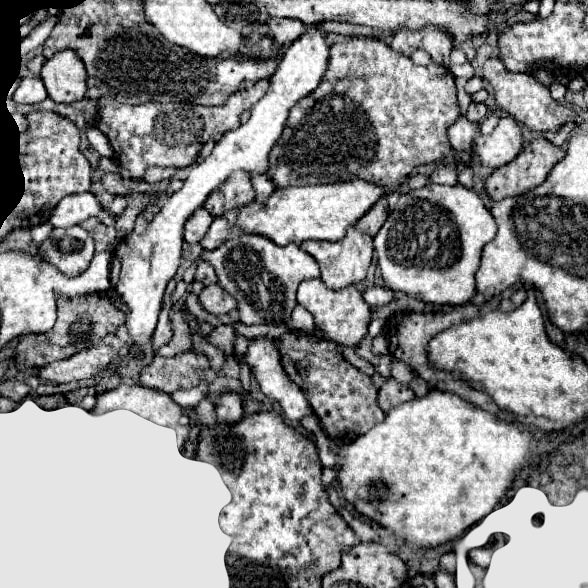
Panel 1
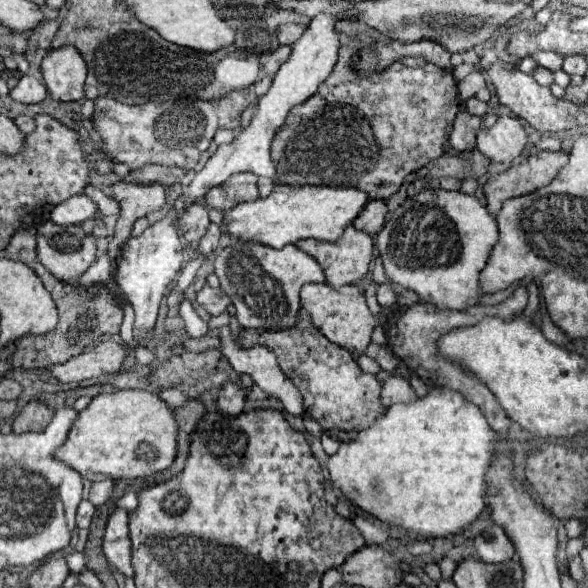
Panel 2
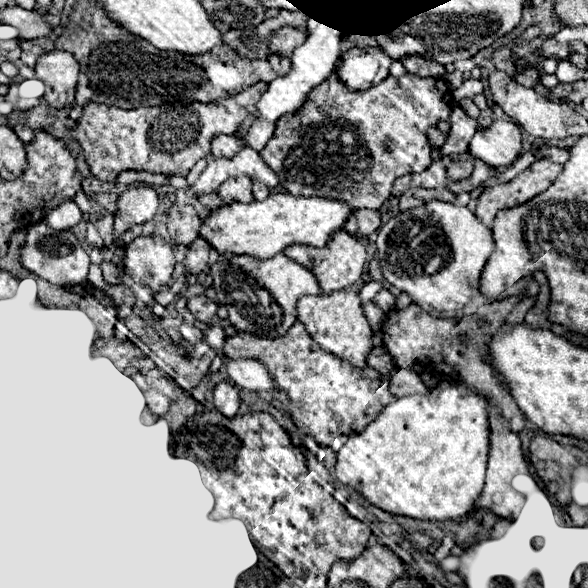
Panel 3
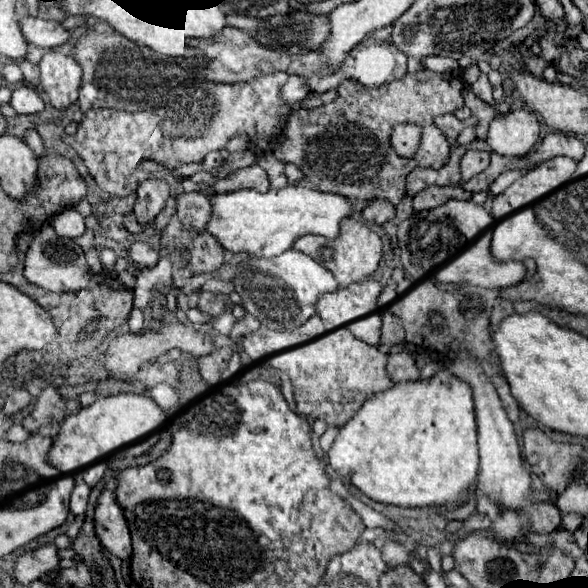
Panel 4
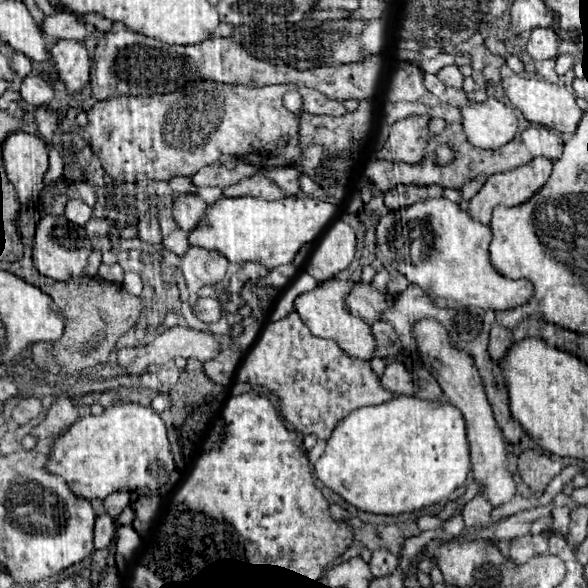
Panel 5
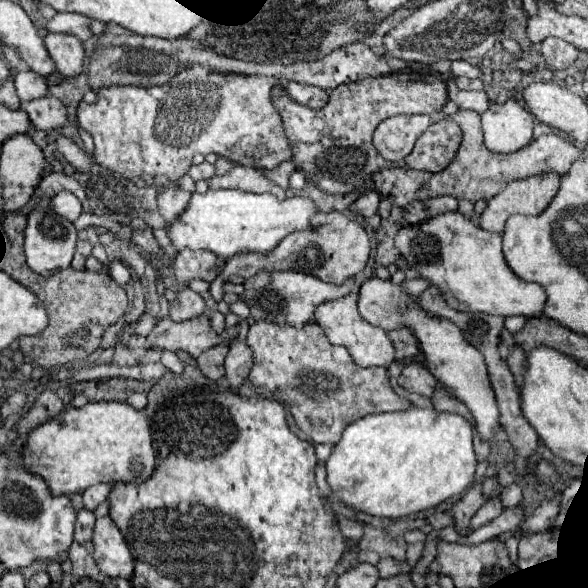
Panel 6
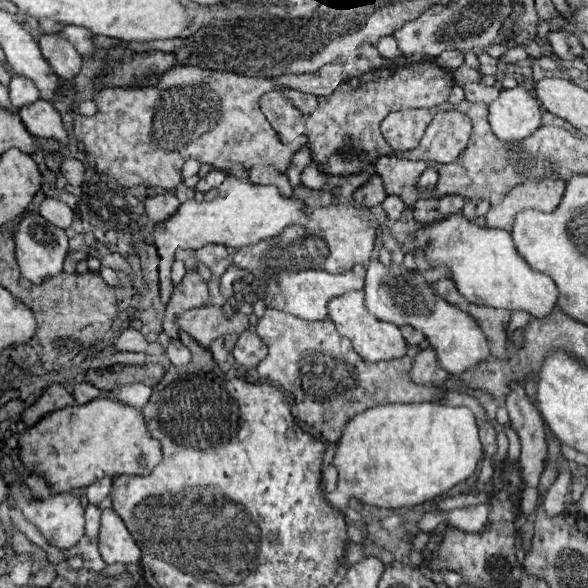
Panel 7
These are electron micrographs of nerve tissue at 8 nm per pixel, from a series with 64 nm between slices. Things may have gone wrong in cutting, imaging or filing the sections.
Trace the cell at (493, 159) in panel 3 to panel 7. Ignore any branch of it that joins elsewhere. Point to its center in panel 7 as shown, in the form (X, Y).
(516, 115)

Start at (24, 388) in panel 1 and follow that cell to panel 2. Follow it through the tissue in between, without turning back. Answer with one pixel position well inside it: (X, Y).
(10, 390)

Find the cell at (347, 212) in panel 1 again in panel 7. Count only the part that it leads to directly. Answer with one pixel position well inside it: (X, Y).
(238, 215)

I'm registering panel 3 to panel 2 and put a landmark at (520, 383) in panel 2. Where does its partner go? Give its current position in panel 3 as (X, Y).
(527, 376)

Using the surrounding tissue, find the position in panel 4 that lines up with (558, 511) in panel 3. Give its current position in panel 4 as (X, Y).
(554, 506)

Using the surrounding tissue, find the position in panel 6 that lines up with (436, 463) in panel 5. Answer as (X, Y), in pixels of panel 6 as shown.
(446, 467)

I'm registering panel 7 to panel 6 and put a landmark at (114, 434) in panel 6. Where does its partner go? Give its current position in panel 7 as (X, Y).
(121, 426)

